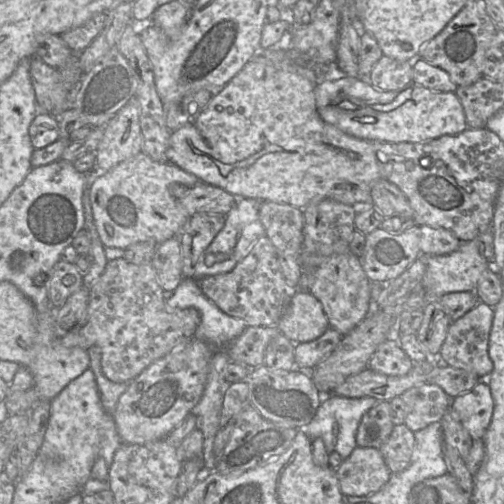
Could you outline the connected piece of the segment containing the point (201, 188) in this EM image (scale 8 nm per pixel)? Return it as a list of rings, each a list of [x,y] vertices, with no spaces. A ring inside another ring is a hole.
[[[197,182],[189,187],[187,194],[179,203],[188,215],[222,214],[226,215],[237,204],[235,196],[220,187]]]

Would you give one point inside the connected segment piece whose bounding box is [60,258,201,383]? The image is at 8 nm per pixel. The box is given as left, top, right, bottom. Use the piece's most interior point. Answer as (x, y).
(127, 318)

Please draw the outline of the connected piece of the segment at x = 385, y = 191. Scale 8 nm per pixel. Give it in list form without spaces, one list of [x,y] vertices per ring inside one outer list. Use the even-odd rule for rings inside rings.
[[[380,178],[372,184],[371,203],[383,217],[413,218],[413,210],[403,192],[391,182]]]

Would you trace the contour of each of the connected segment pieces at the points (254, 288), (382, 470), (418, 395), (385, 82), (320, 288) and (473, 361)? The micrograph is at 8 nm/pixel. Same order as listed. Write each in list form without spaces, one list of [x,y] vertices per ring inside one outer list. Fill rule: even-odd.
[[[266,236],[257,240],[249,254],[232,271],[205,277],[199,286],[221,311],[242,319],[247,326],[276,326],[297,291],[283,276],[276,249]]]
[[[356,446],[335,469],[344,496],[367,496],[381,489],[391,472],[378,449]]]
[[[431,382],[416,385],[399,397],[407,407],[404,425],[413,432],[440,422],[445,413],[451,409],[452,398]]]
[[[382,56],[372,68],[368,82],[380,91],[397,91],[413,83],[412,61]]]
[[[351,252],[327,257],[314,272],[309,292],[321,302],[329,327],[342,336],[371,313],[371,281],[365,274],[359,257]]]
[[[479,301],[462,317],[452,321],[438,354],[439,361],[451,367],[474,373],[481,380],[486,380],[493,371],[493,362],[488,353],[493,318],[493,308]]]

